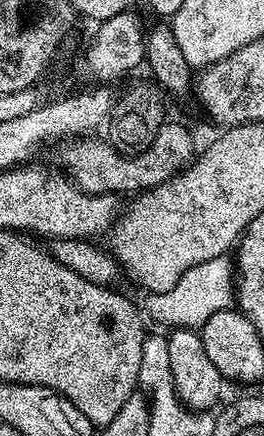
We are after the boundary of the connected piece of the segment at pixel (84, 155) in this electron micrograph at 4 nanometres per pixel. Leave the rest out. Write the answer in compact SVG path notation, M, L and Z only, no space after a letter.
M173 121L163 123L160 133L156 133L156 141L152 141L152 145L148 145L148 149L138 155L123 155L105 138L94 138L98 137L79 138L75 142L78 144L70 151L71 157L78 162L78 168L72 172L73 178L77 187L87 194L101 196L105 192L121 193L120 191L140 193L168 181L190 166L196 158L196 147L194 151L194 139L190 136L189 129L184 124Z

